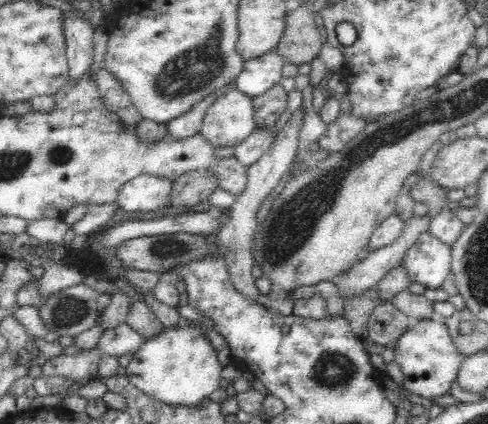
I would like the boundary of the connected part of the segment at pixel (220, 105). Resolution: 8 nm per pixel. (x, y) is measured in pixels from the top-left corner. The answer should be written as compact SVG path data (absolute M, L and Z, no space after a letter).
M232 89L208 108L199 133L214 147L240 144L257 127L252 96Z

